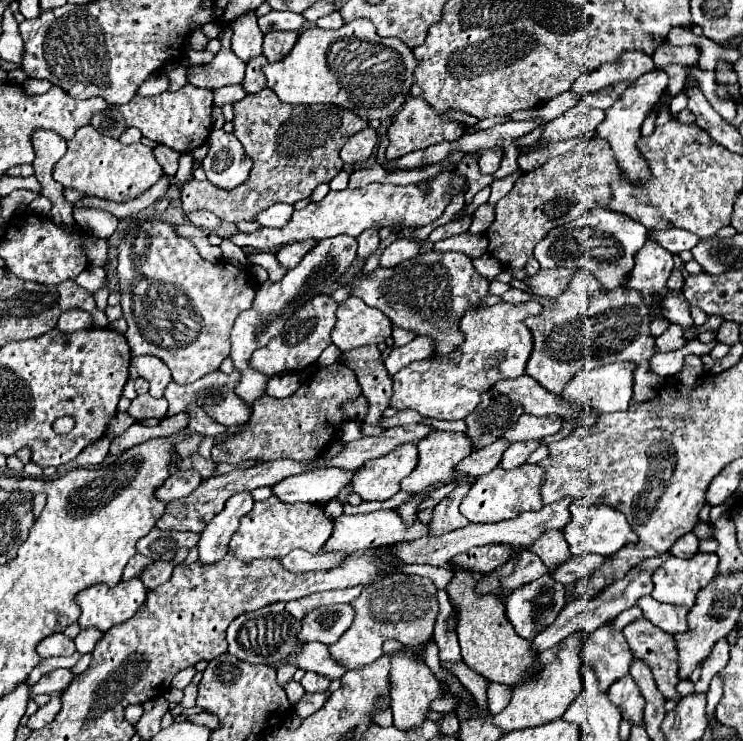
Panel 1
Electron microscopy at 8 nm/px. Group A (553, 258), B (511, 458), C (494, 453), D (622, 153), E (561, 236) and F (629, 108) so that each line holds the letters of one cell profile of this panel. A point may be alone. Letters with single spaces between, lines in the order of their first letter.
A E
B
C
D F

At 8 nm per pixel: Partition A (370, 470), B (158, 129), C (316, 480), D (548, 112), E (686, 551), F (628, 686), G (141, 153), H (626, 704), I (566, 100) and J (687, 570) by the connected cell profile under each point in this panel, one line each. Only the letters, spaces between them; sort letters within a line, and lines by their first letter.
A
B
C
D I
E
F H
G
J

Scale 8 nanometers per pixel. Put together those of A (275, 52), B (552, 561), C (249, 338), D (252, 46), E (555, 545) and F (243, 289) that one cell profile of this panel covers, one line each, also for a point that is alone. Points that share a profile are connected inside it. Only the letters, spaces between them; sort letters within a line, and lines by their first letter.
A
B E
C
D
F

